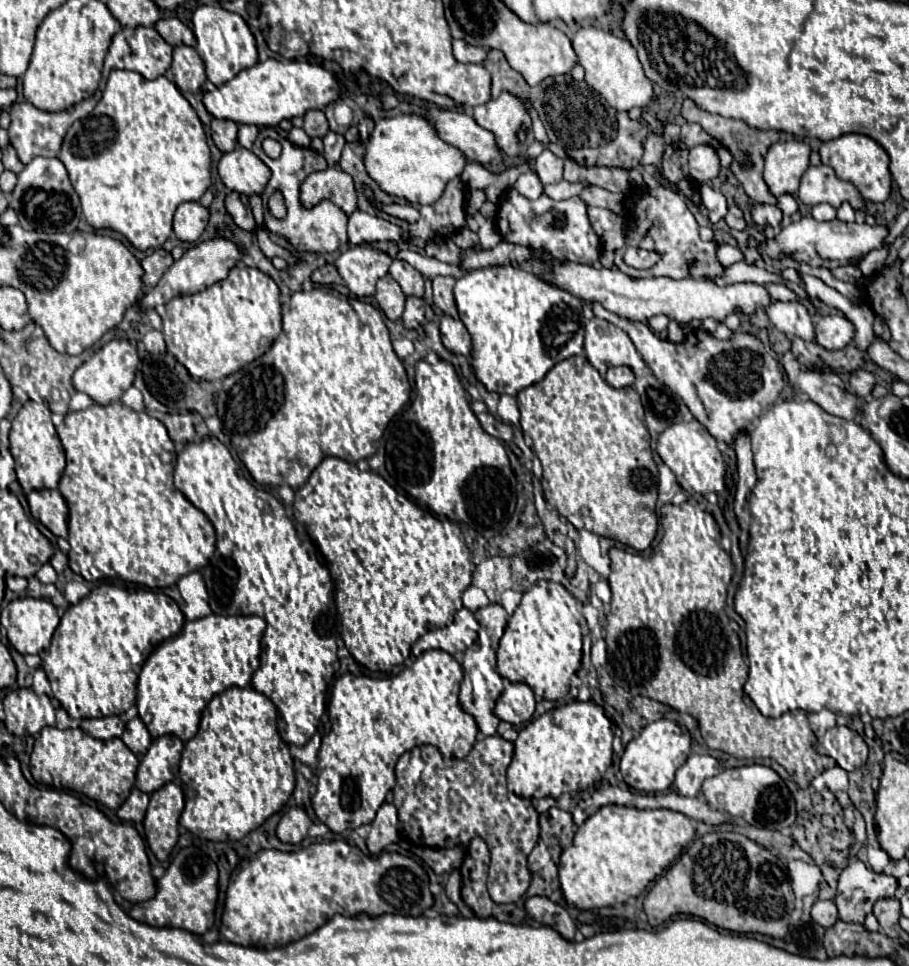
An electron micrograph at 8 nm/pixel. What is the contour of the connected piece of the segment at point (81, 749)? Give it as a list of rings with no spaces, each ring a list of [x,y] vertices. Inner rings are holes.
[[[46,726],[36,738],[30,762],[36,782],[56,790],[72,790],[76,794],[84,794],[112,810],[116,810],[128,798],[138,768],[138,758],[124,746],[120,738],[102,742],[80,728],[58,730],[52,726]]]

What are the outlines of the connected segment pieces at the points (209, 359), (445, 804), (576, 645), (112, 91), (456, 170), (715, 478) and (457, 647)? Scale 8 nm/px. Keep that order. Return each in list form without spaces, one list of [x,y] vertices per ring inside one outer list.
[[[232,268],[230,276],[198,294],[176,296],[166,304],[163,335],[167,352],[186,366],[190,376],[200,380],[222,380],[254,358],[262,356],[282,332],[280,290],[276,282],[260,272]]]
[[[490,736],[476,742],[472,752],[464,760],[444,758],[434,746],[418,746],[400,756],[396,764],[396,786],[392,788],[392,804],[398,808],[402,828],[414,844],[424,844],[430,848],[452,848],[458,844],[468,844],[474,836],[480,836],[488,844],[492,859],[487,888],[490,898],[498,904],[516,902],[528,890],[528,854],[534,850],[540,832],[538,814],[532,808],[530,799],[518,798],[506,786],[506,769],[512,760],[513,752],[513,743],[500,736]]]
[[[536,582],[524,592],[522,602],[500,638],[496,651],[497,671],[510,682],[528,684],[540,698],[564,698],[570,690],[570,676],[580,668],[582,640],[588,632],[580,602],[562,584]]]
[[[112,70],[102,100],[88,118],[70,126],[58,158],[66,166],[72,186],[80,196],[86,222],[94,228],[120,232],[138,250],[160,248],[172,234],[176,206],[188,200],[200,200],[210,186],[210,148],[202,122],[190,102],[164,76],[146,80],[130,70]]]
[[[402,114],[402,116],[378,120],[374,132],[370,134],[368,146],[366,146],[366,170],[368,170],[368,174],[380,184],[380,188],[384,192],[388,192],[392,196],[406,198],[412,204],[434,204],[436,200],[440,200],[444,186],[452,178],[460,176],[464,166],[466,166],[464,154],[460,154],[460,150],[456,150],[456,146],[448,146],[448,142],[444,142],[436,134],[436,128],[424,116],[418,116],[418,114]]]
[[[678,422],[676,426],[668,426],[664,434],[658,438],[656,452],[664,460],[664,464],[674,472],[678,484],[690,494],[721,493],[725,490],[726,466],[724,458],[716,446],[716,440],[708,434],[708,430],[696,422]]]
[[[463,607],[455,614],[455,622],[451,625],[429,630],[421,636],[412,645],[411,653],[418,657],[424,651],[431,649],[444,650],[451,655],[457,652],[464,652],[476,642],[478,628],[480,628],[480,625],[476,622],[474,614]]]

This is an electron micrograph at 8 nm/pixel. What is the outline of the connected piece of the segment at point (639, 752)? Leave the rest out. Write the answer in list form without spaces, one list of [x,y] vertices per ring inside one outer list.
[[[656,720],[648,724],[638,738],[630,740],[620,762],[624,782],[638,792],[666,792],[674,782],[674,772],[690,754],[690,736],[672,720]]]

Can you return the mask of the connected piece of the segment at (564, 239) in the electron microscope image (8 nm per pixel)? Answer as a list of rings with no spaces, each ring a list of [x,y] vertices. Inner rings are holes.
[[[510,188],[500,206],[500,218],[496,220],[500,236],[514,244],[530,244],[534,248],[542,248],[556,258],[566,258],[572,262],[592,264],[598,260],[602,246],[596,238],[590,220],[586,216],[586,204],[582,198],[574,196],[568,200],[552,200],[542,194],[538,200],[524,198],[518,190]]]

